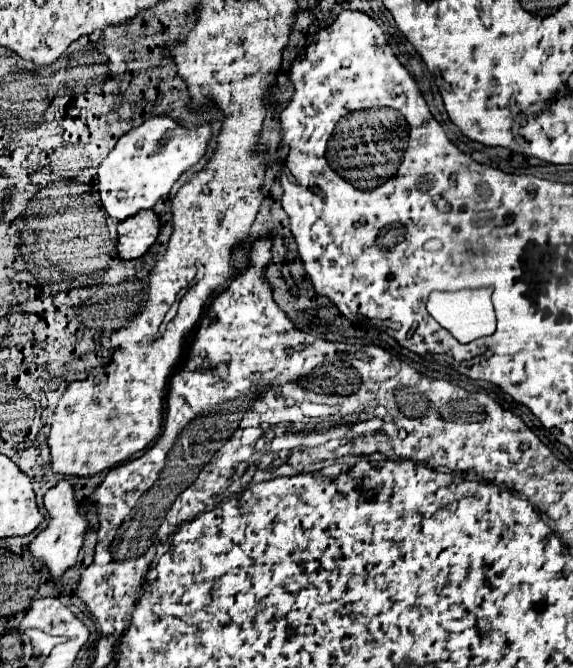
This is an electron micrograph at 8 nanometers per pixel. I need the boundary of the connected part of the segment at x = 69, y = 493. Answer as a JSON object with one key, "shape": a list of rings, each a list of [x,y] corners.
{"shape":[[[62,478],[54,488],[50,488],[44,496],[44,508],[48,510],[50,514],[50,520],[48,520],[48,526],[28,544],[30,552],[40,558],[46,568],[50,570],[52,576],[62,576],[64,570],[68,570],[70,566],[76,564],[78,560],[78,552],[82,548],[82,542],[84,542],[84,534],[86,534],[86,528],[88,528],[88,518],[86,514],[82,512],[78,500],[76,500],[76,494],[74,494],[74,486]]]}

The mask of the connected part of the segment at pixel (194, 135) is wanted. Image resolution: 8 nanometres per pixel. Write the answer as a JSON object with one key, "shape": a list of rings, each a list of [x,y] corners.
{"shape":[[[150,116],[138,128],[126,132],[98,166],[98,192],[106,214],[122,222],[140,210],[152,208],[158,200],[168,196],[180,174],[192,168],[204,156],[210,136],[210,122],[188,128],[170,116]]]}

